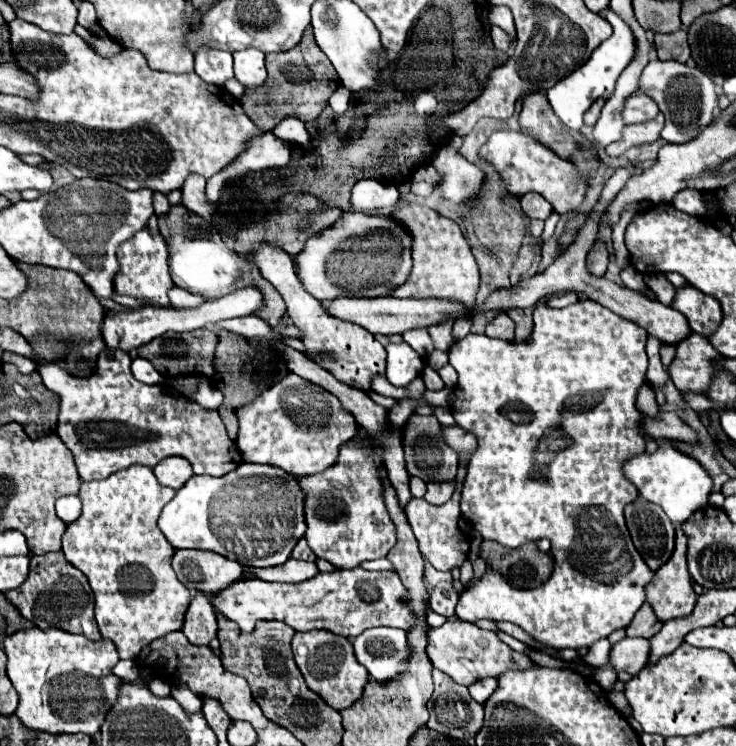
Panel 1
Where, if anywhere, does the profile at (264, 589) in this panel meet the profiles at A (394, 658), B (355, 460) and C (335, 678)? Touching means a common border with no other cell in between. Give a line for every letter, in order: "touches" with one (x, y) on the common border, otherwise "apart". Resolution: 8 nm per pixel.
A: touches (379, 626)
B: touches (349, 568)
C: touches (326, 630)

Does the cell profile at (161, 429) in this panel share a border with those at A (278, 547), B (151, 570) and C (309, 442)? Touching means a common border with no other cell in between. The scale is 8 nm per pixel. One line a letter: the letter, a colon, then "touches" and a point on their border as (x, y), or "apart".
A: touches (211, 474)
B: touches (118, 470)
C: touches (239, 450)

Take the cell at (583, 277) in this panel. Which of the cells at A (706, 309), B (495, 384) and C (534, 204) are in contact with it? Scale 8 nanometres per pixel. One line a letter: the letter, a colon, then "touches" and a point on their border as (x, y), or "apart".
A: touches (682, 315)
B: touches (616, 313)
C: apart

